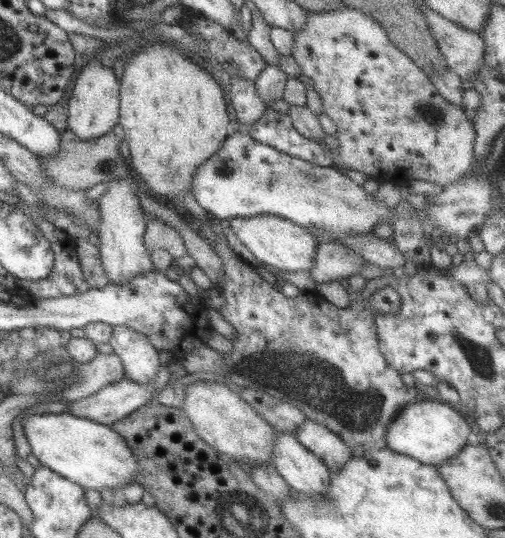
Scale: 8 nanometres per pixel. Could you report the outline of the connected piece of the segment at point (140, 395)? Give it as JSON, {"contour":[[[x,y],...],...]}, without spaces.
{"contour":[[[163,365],[156,373],[155,379],[151,380],[147,386],[140,386],[128,378],[122,378],[119,381],[106,383],[97,391],[94,391],[94,394],[89,394],[88,396],[80,397],[74,401],[69,401],[66,412],[68,414],[73,414],[78,418],[87,418],[88,420],[92,420],[92,422],[105,424],[110,427],[113,422],[128,416],[128,414],[134,412],[137,408],[150,402],[150,400],[152,400],[153,392],[162,390],[168,377],[168,369],[166,369],[166,365]]]}

